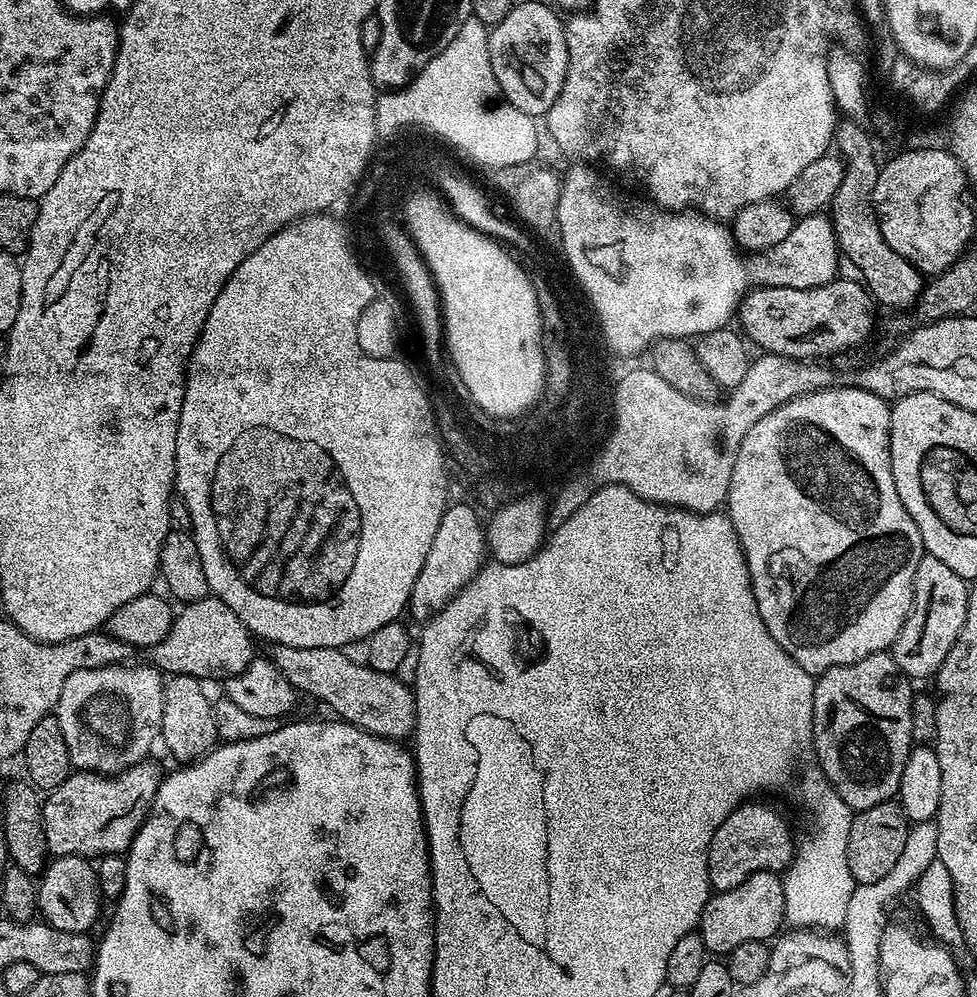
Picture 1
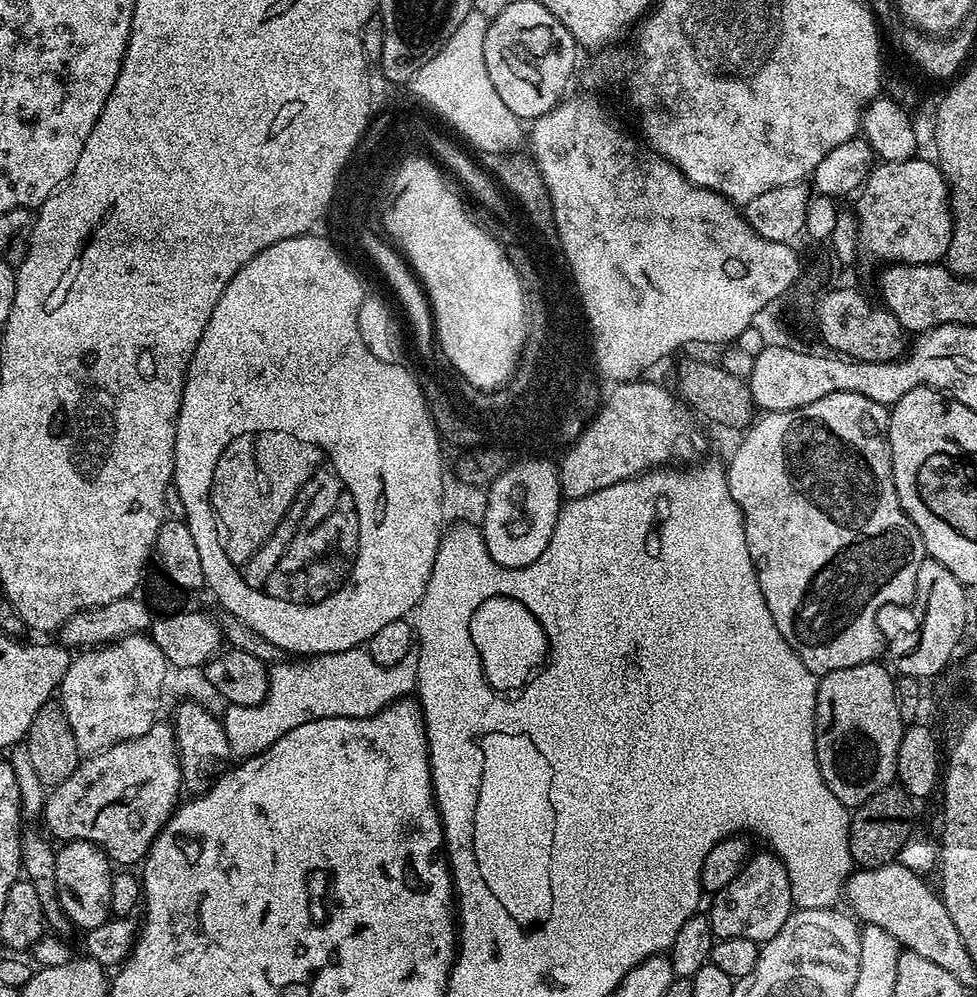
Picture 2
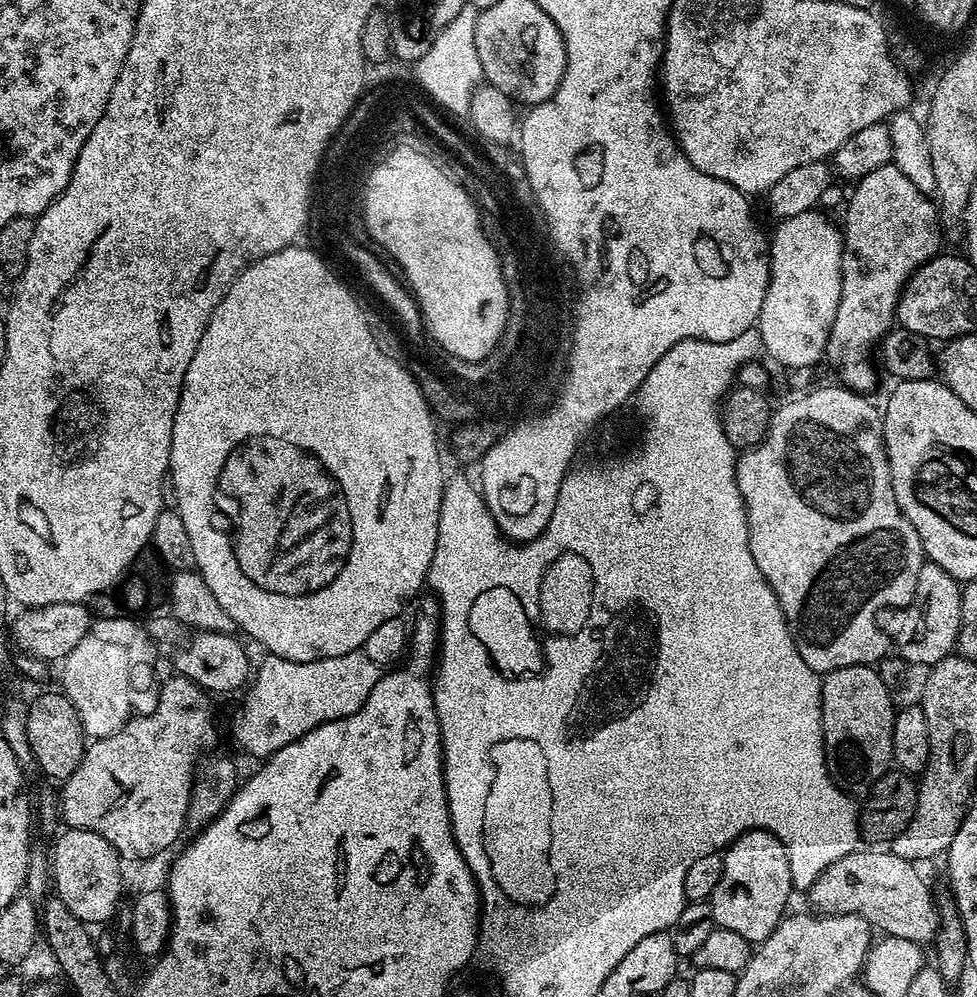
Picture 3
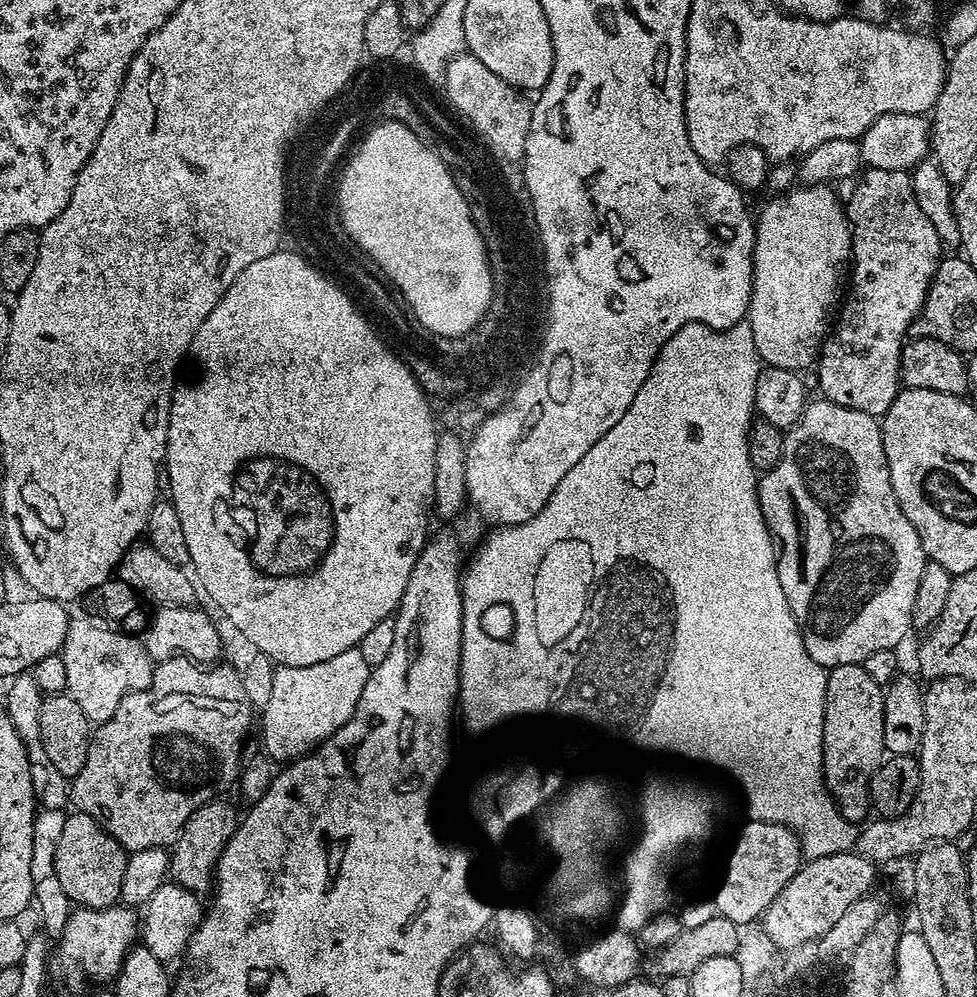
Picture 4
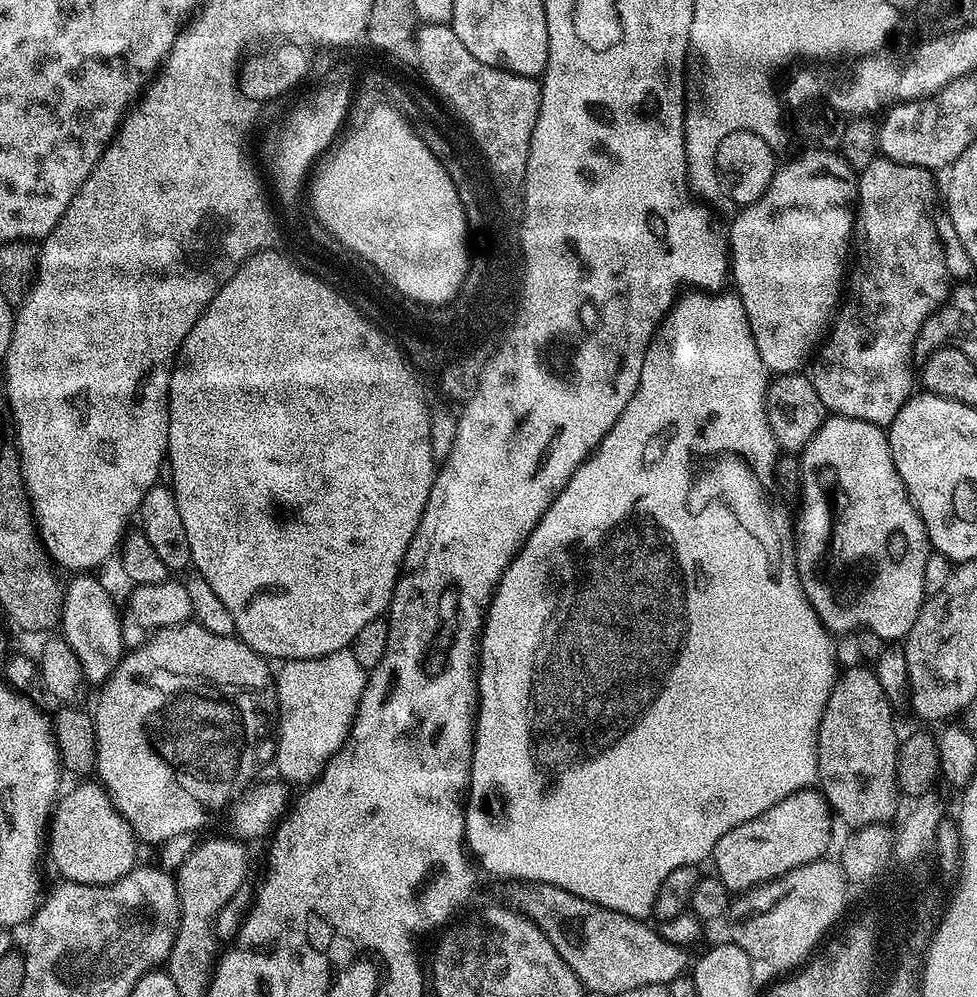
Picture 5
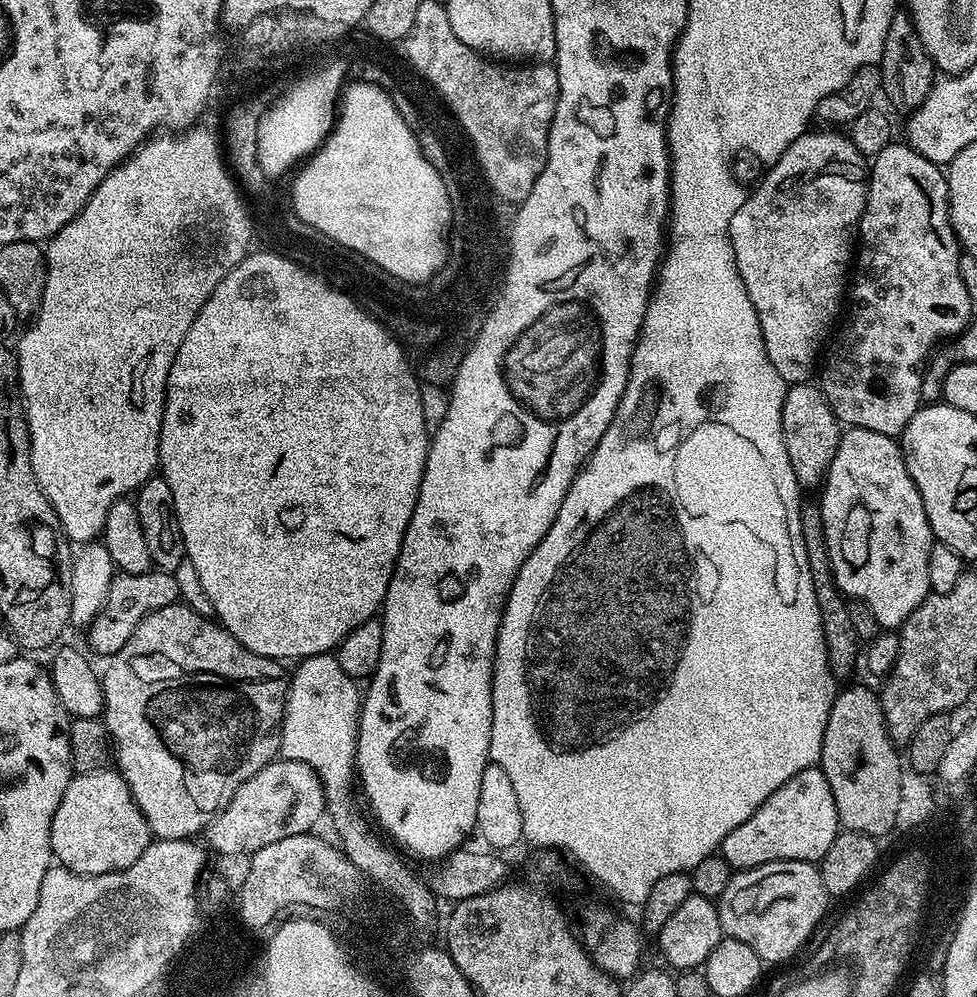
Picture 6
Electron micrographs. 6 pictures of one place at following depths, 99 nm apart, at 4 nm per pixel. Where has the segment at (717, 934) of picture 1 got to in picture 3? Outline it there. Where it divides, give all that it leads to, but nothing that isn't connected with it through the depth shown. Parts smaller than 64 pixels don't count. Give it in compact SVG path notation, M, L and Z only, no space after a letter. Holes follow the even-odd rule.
M764 828L744 831L723 849L722 855L722 879L714 886L710 901L714 922L717 928L734 930L734 934L742 934L742 938L759 946L780 925L786 915L784 907L794 895L790 858L786 858L782 842Z

